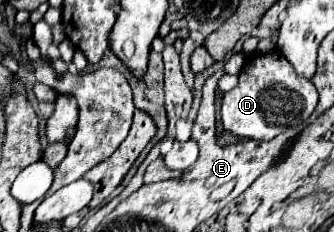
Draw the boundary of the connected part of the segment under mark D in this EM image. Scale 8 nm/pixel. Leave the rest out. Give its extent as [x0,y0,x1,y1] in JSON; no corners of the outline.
[221,52,317,140]

